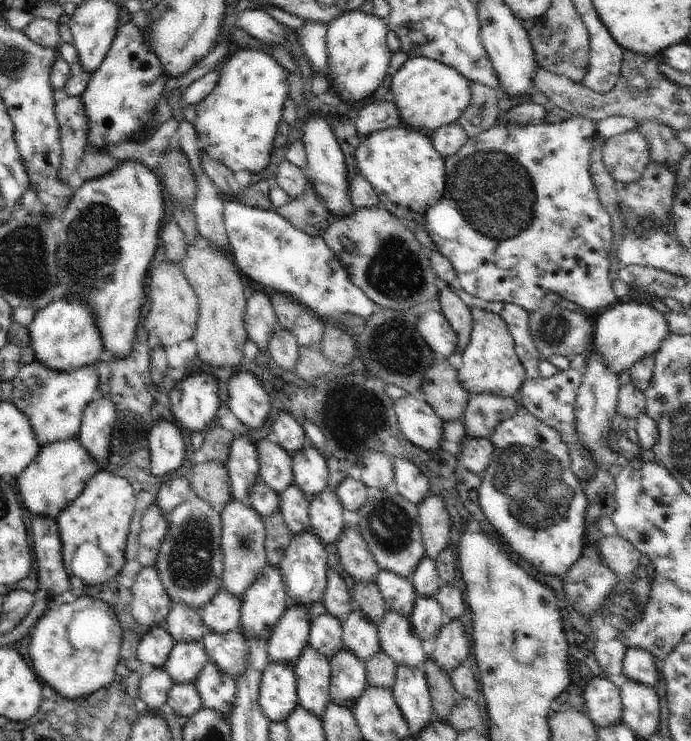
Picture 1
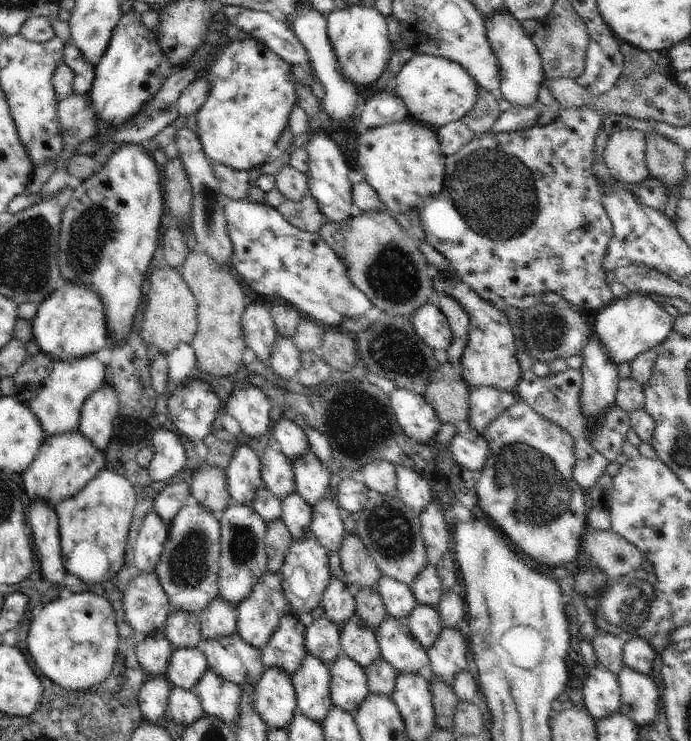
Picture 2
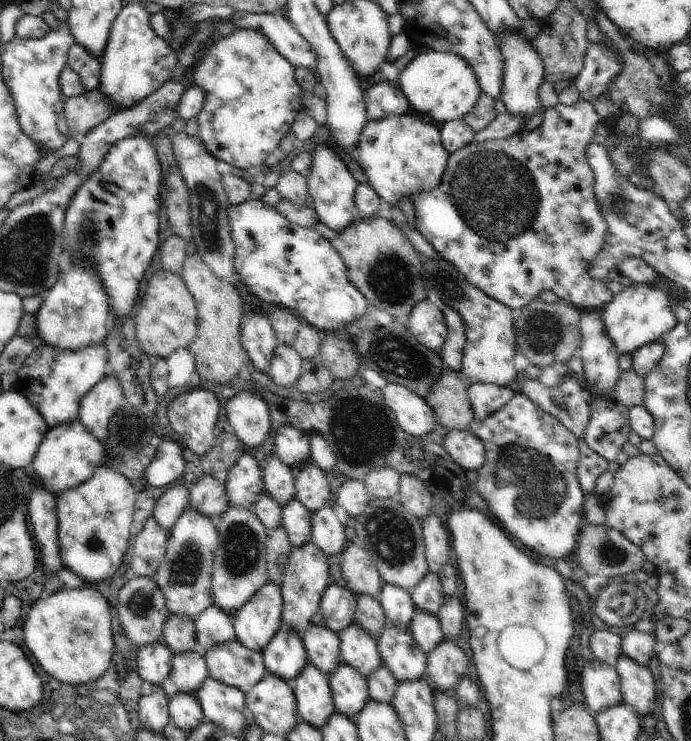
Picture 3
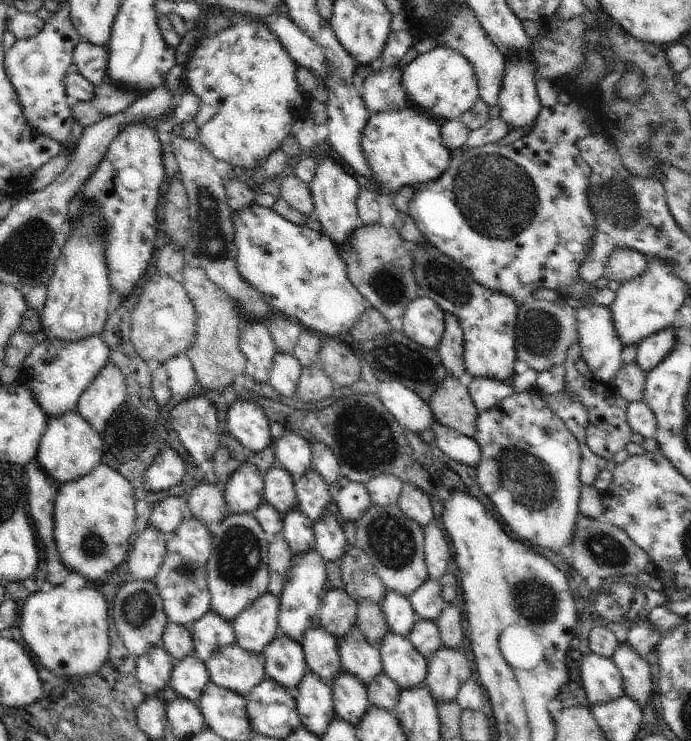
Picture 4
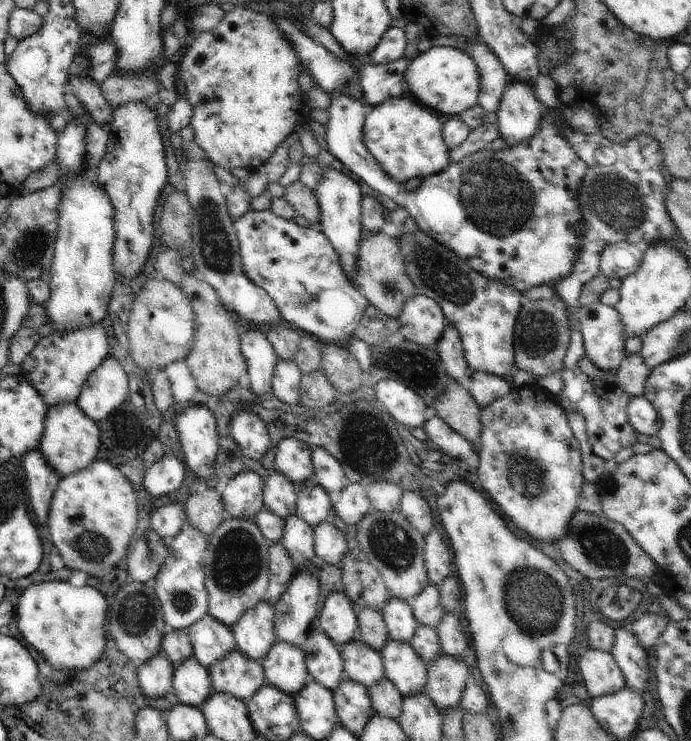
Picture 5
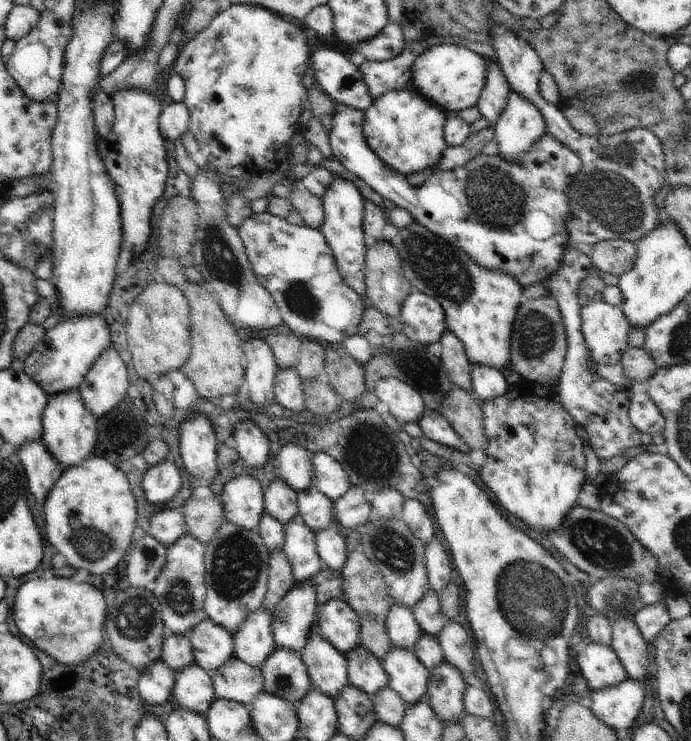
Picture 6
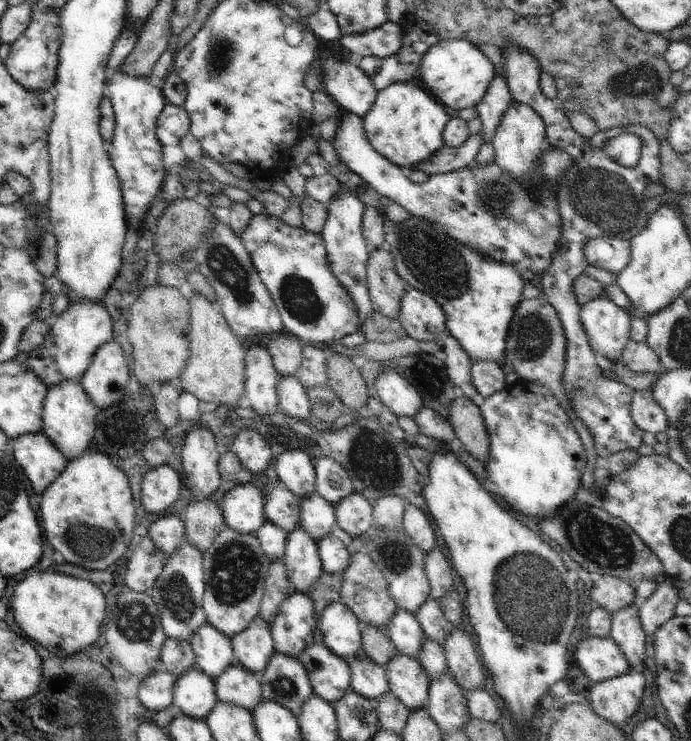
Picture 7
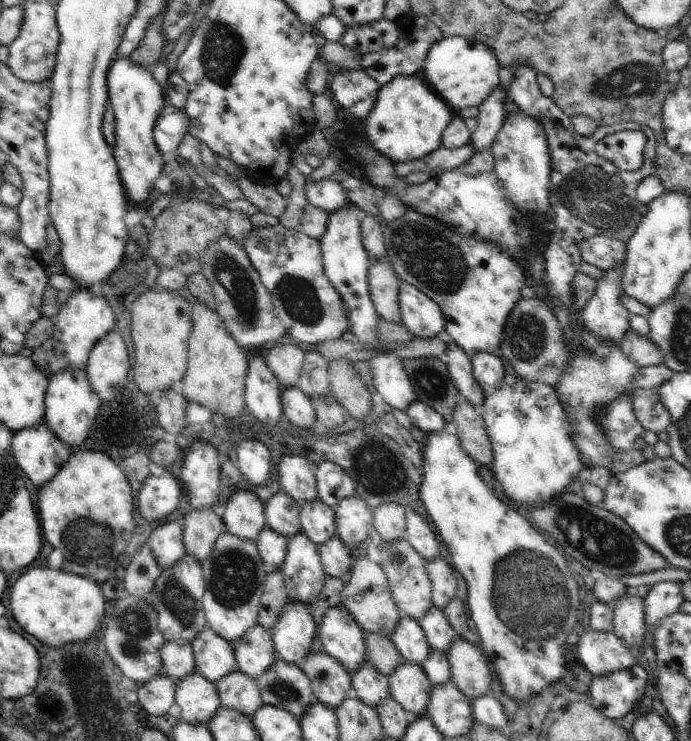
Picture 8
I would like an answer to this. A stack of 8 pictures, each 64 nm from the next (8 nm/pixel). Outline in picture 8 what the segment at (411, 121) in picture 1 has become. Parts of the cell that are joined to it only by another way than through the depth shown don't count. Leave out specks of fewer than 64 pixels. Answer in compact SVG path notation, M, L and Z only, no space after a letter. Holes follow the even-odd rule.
M465 36L442 37L433 44L424 60L421 75L442 100L456 112L461 109L478 107L499 86L497 56L486 44Z

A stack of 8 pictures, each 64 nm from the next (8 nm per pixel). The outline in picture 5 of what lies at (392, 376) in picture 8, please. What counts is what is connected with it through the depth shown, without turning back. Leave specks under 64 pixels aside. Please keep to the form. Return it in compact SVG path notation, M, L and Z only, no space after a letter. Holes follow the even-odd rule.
M382 380L375 385L374 390L376 399L386 406L388 413L397 422L410 429L422 428L427 422L430 409L414 390L402 385L400 381Z

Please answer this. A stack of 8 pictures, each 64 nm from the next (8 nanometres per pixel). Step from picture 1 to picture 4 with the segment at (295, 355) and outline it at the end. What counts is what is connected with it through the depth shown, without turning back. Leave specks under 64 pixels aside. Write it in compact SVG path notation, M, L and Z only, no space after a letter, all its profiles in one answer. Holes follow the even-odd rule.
M276 352L273 360L274 364L268 382L282 398L286 398L286 402L295 402L295 393L297 392L297 385L302 375L303 367L293 354Z

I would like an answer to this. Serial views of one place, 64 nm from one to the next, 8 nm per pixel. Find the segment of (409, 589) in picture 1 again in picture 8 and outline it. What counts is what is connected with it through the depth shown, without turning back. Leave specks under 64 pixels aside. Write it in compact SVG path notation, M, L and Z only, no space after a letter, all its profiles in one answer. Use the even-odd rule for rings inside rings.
M403 615L400 618L390 638L398 652L412 664L421 665L428 658L428 652L432 647L419 621L410 616Z

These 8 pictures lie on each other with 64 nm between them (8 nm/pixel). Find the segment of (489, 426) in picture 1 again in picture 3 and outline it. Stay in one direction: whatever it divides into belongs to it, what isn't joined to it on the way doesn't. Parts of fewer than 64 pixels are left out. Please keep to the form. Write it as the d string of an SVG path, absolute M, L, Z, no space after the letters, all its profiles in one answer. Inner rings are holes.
M478 382L470 386L467 396L474 410L474 424L477 425L478 422L505 406L513 398L514 392L510 388L493 383Z

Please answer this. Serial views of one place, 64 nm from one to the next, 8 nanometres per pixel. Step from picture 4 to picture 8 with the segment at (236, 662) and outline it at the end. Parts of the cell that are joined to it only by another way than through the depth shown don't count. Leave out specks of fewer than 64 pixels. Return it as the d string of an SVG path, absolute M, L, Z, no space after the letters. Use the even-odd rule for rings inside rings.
M232 670L222 680L216 682L221 706L238 710L246 716L253 717L263 705L257 680L252 680L240 670Z

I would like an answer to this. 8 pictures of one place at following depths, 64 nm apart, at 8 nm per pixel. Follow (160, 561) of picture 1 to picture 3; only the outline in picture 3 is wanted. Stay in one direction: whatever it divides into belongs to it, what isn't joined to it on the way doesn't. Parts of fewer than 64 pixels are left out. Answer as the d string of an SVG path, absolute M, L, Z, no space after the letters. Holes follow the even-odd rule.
M189 506L169 531L162 565L152 578L165 597L165 606L171 616L196 620L213 604L211 579L218 541L216 522Z

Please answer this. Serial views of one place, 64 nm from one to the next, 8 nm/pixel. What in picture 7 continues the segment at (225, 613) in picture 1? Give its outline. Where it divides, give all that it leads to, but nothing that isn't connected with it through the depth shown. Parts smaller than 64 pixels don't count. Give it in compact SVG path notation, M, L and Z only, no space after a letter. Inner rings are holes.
M205 623L190 640L196 671L216 681L234 662L231 639Z

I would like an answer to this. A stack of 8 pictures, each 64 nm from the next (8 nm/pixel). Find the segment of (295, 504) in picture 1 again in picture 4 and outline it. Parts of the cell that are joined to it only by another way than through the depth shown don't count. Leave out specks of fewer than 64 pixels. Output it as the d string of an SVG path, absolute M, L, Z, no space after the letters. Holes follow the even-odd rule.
M298 506L284 516L281 534L292 556L307 554L313 548L315 538L313 523L301 514Z

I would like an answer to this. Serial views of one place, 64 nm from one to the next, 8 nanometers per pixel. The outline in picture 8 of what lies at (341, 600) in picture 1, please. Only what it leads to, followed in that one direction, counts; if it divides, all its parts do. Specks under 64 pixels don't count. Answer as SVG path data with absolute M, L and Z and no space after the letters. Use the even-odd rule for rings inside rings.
M343 605L328 608L318 630L323 650L351 674L367 660L365 634Z

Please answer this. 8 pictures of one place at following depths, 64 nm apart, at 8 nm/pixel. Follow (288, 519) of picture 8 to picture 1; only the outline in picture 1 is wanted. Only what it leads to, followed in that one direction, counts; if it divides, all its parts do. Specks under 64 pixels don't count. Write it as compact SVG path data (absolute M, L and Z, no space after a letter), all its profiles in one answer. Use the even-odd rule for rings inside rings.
M267 437L257 448L259 477L279 495L293 484L292 456Z

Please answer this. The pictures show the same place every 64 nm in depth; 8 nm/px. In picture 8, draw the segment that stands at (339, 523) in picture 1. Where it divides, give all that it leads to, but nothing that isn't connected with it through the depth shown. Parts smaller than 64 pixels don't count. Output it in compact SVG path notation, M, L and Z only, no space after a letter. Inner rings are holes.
M334 536L319 547L321 563L326 574L345 579L352 568L354 555L340 538Z

